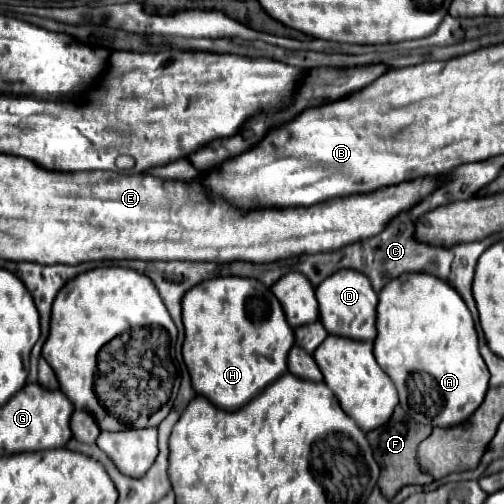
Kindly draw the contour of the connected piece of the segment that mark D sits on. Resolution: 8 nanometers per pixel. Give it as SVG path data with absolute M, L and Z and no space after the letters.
M340 269L334 275L326 277L326 281L316 287L316 293L320 303L320 321L326 325L328 333L360 341L372 341L376 337L378 295L374 293L370 279L364 273L358 273L354 269Z

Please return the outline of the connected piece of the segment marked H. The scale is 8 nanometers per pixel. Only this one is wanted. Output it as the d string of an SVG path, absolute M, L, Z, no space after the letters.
M216 277L192 287L182 299L182 319L186 339L182 347L184 363L192 377L192 387L220 409L234 411L252 401L266 385L276 381L286 369L288 351L294 345L294 331L286 321L280 301L256 279L248 277Z

